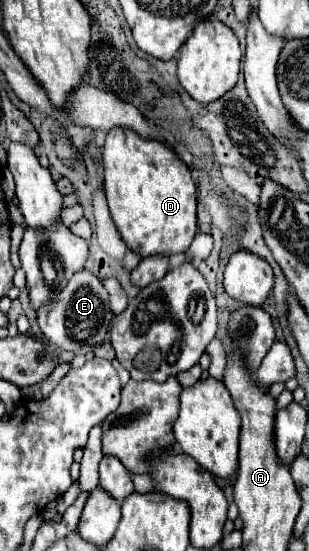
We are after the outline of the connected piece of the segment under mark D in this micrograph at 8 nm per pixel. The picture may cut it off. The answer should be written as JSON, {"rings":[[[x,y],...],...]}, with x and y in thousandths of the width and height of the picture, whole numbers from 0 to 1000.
{"rings":[[[356,236],[337,276],[337,348],[408,446],[460,465],[589,461],[634,428],[634,334],[615,305],[550,265],[447,250],[434,236]]]}

